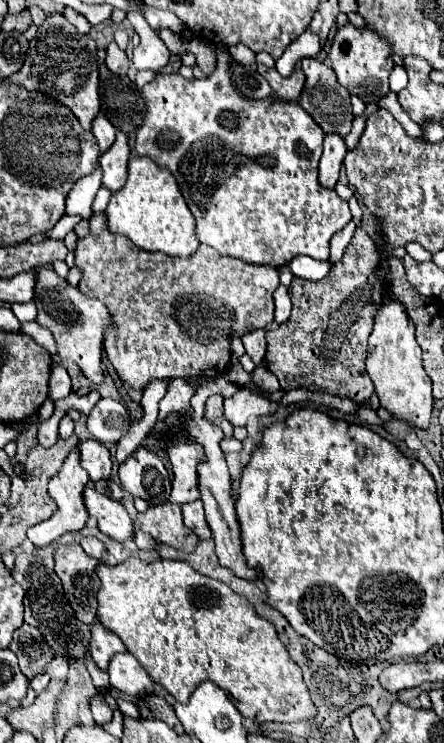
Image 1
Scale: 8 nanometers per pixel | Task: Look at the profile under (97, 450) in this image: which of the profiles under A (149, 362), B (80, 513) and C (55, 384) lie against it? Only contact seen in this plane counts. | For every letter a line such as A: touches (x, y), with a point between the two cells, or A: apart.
A: apart
B: touches (82, 465)
C: apart

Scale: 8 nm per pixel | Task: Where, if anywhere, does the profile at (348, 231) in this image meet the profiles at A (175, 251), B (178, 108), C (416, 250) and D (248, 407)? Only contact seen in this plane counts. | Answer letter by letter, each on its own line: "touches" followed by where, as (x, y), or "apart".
A: apart
B: touches (334, 233)
C: apart
D: apart

